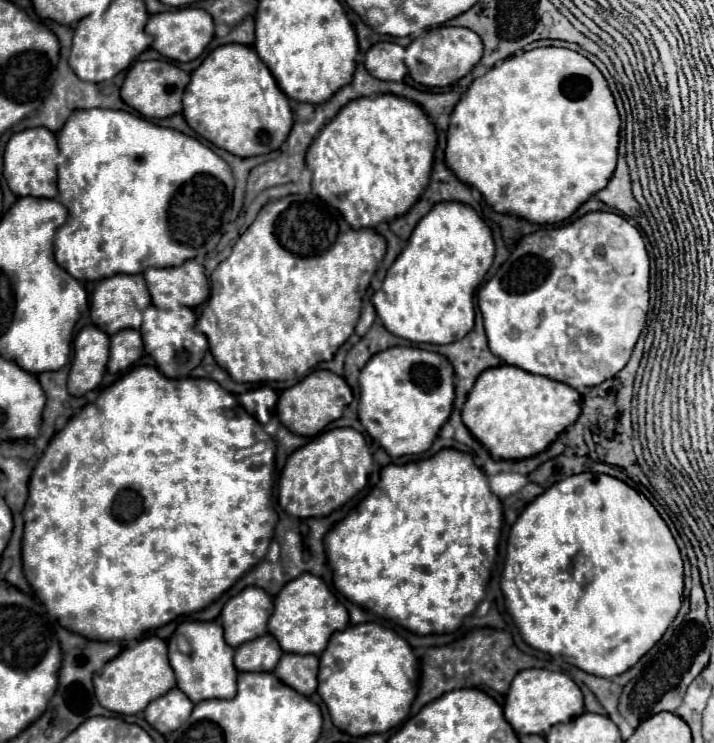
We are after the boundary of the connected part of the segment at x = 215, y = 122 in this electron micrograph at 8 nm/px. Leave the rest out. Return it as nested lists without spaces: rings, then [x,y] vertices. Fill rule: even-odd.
[[[244,44],[218,46],[192,72],[190,84],[186,86],[186,92],[184,92],[184,118],[198,136],[202,136],[202,138],[210,140],[214,146],[224,148],[224,150],[232,152],[234,156],[242,156],[242,158],[260,156],[260,154],[278,150],[282,146],[282,142],[288,138],[292,122],[294,122],[286,94],[278,88],[274,76],[270,74],[266,64],[262,64],[256,50],[252,46],[244,46]]]

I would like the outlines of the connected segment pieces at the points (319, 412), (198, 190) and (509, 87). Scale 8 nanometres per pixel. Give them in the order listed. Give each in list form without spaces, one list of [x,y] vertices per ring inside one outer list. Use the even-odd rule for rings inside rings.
[[[314,370],[296,386],[284,390],[278,400],[278,418],[292,432],[302,436],[316,436],[330,422],[342,416],[342,410],[353,401],[353,393],[345,379],[330,370]]]
[[[94,108],[94,110],[76,110],[64,124],[62,132],[56,134],[58,138],[58,202],[66,206],[68,210],[68,224],[66,232],[56,232],[54,240],[54,256],[56,262],[68,270],[76,280],[102,280],[110,278],[116,274],[142,274],[146,268],[170,268],[170,266],[180,266],[186,260],[192,258],[204,258],[208,252],[216,248],[220,242],[226,224],[230,222],[230,210],[232,210],[232,190],[234,190],[234,176],[230,166],[208,146],[204,146],[200,140],[186,136],[178,130],[172,128],[162,128],[156,126],[140,116],[134,116],[124,110],[104,110],[104,108]]]
[[[550,46],[506,58],[468,86],[452,110],[444,154],[454,176],[476,188],[492,210],[542,226],[568,220],[592,194],[610,182],[618,142],[620,116],[602,72],[574,50]]]

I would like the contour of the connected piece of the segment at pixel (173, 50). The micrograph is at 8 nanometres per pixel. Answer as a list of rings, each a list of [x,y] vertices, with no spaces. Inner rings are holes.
[[[180,8],[174,12],[152,14],[146,24],[146,32],[154,38],[152,46],[164,58],[176,62],[190,62],[198,58],[204,52],[204,48],[210,44],[214,36],[214,20],[210,20],[210,14],[202,12],[202,8]]]

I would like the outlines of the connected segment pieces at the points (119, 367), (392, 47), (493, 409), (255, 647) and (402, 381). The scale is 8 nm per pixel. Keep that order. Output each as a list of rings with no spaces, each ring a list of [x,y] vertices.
[[[122,330],[110,336],[108,372],[116,374],[116,372],[128,370],[142,354],[144,354],[142,336],[138,330]]]
[[[378,42],[366,54],[366,70],[388,82],[402,82],[408,68],[404,64],[404,48],[394,42]]]
[[[504,364],[498,368],[488,368],[486,372],[482,372],[482,376],[478,376],[462,408],[462,422],[472,432],[472,436],[488,450],[492,460],[524,460],[544,452],[570,424],[576,422],[576,418],[580,416],[580,402],[582,396],[578,394],[578,390],[570,388],[568,384]]]
[[[266,634],[236,648],[234,664],[238,672],[272,672],[282,656],[274,636]]]
[[[410,346],[388,348],[368,360],[358,382],[360,424],[392,458],[426,452],[442,424],[450,418],[454,402],[454,370],[442,354]]]

